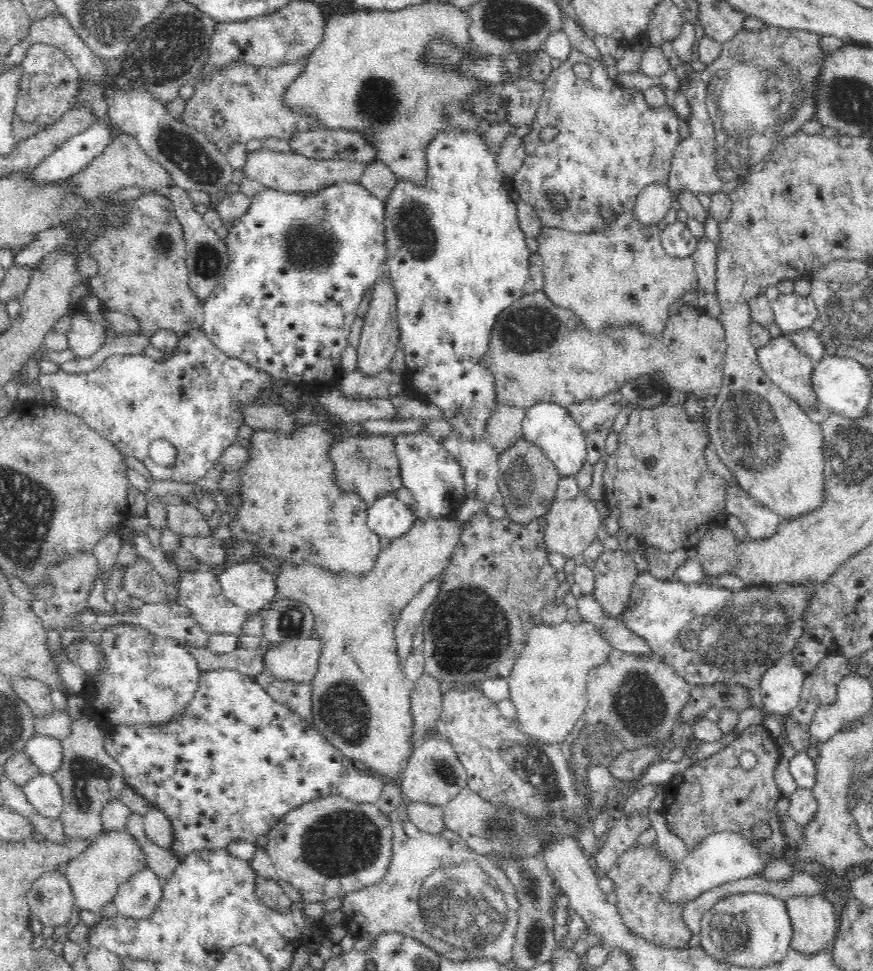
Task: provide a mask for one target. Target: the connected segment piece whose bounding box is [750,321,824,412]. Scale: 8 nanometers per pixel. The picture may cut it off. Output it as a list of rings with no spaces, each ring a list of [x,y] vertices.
[[[751,321],[751,341],[757,350],[756,356],[759,366],[777,387],[791,397],[804,411],[819,412],[823,410],[813,389],[812,376],[816,363],[804,352],[798,349],[788,337],[770,338],[767,329],[762,329],[760,324]]]

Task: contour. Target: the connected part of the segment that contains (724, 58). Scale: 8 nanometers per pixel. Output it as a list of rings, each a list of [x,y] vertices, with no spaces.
[[[765,25],[760,32],[748,32],[742,28],[732,39],[722,43],[720,57],[710,62],[710,65],[706,65],[705,70],[702,70],[702,72],[690,70],[688,72],[689,82],[682,92],[688,99],[691,114],[684,124],[683,130],[689,134],[690,138],[682,138],[676,144],[676,148],[672,150],[667,180],[667,185],[672,189],[672,192],[676,193],[676,190],[680,190],[680,188],[687,188],[689,192],[697,196],[700,194],[714,194],[714,192],[721,189],[730,192],[742,182],[746,175],[757,170],[755,165],[771,153],[777,140],[798,134],[801,132],[800,127],[803,124],[808,124],[808,120],[817,120],[815,92],[819,90],[820,80],[822,80],[822,68],[824,62],[826,62],[824,58],[828,56],[828,53],[822,51],[818,45],[820,37],[819,33],[811,33],[808,30],[798,28],[787,29]]]

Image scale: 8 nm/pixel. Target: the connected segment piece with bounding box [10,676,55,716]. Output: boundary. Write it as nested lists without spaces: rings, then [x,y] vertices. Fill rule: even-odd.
[[[16,676],[10,680],[16,694],[25,700],[35,715],[48,714],[55,708],[50,699],[51,689],[38,678]]]

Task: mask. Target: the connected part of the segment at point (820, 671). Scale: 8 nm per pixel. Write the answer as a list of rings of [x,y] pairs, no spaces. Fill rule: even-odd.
[[[828,655],[820,660],[804,677],[800,702],[794,710],[791,710],[789,716],[807,729],[812,722],[814,710],[828,704],[828,700],[836,696],[836,684],[840,683],[840,676],[850,674],[847,672],[848,666],[850,658],[844,655]]]

